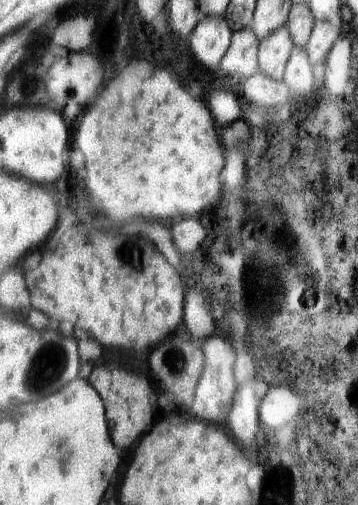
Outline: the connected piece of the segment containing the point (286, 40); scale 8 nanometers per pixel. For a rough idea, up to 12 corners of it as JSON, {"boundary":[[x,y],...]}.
{"boundary":[[288,25],[259,48],[260,71],[285,80],[295,44]]}

